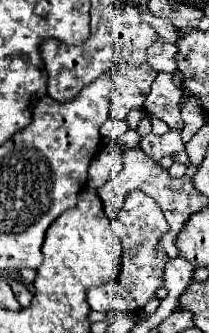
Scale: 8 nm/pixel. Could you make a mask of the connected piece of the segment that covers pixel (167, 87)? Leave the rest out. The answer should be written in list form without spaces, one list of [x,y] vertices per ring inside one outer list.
[[[158,73],[144,101],[144,111],[148,111],[148,115],[152,117],[162,119],[170,129],[182,129],[184,121],[178,109],[180,99],[182,99],[182,87],[172,83],[172,73]]]

